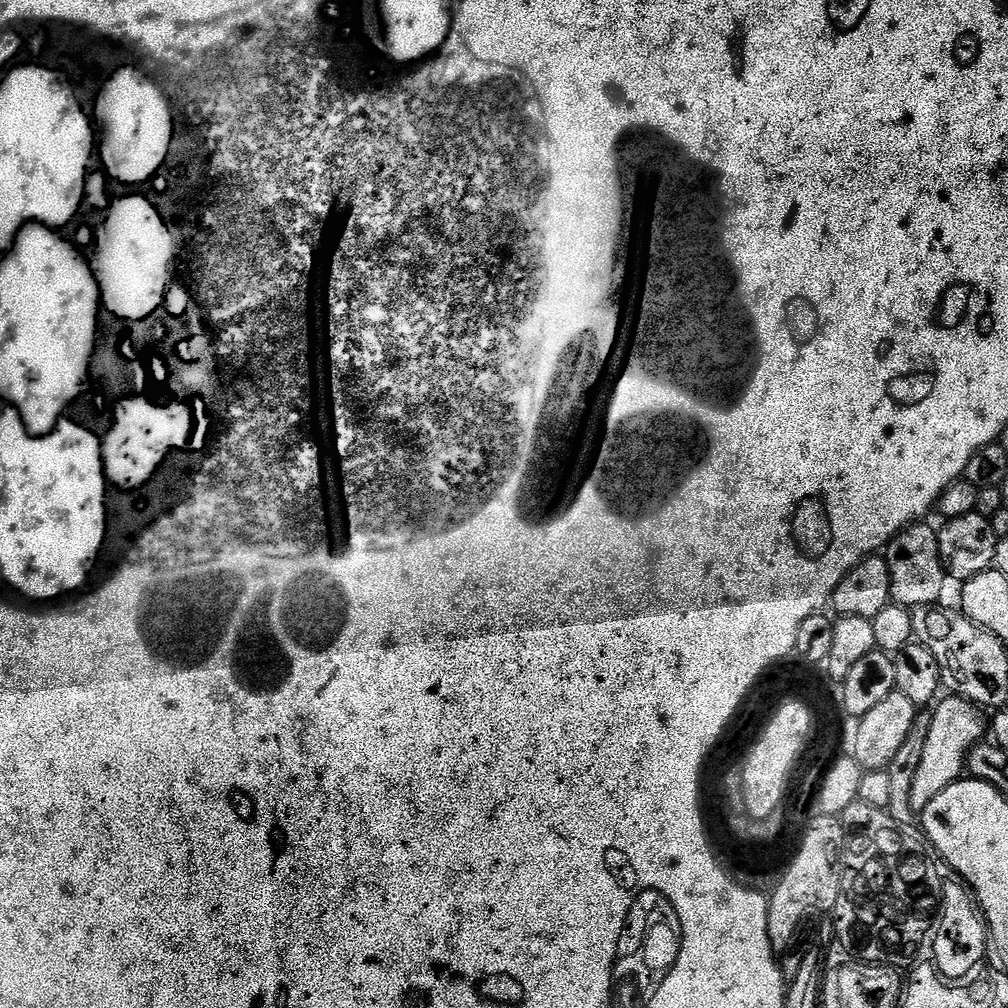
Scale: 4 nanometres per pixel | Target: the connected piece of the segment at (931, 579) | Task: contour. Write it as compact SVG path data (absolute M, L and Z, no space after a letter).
M926 524L911 525L902 532L886 550L889 566L891 599L907 610L927 609L939 605L942 598L942 586L946 577L946 566L939 552L937 531Z

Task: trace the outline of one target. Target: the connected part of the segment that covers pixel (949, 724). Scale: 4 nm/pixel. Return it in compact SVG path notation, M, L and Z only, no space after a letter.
M948 694L935 705L935 708L931 713L932 725L927 735L922 762L918 765L911 793L912 806L917 814L923 813L924 808L930 806L934 798L942 794L942 790L946 790L946 786L950 786L955 780L965 775L968 753L986 736L985 713L977 705L971 704L969 700L964 700L955 694Z

